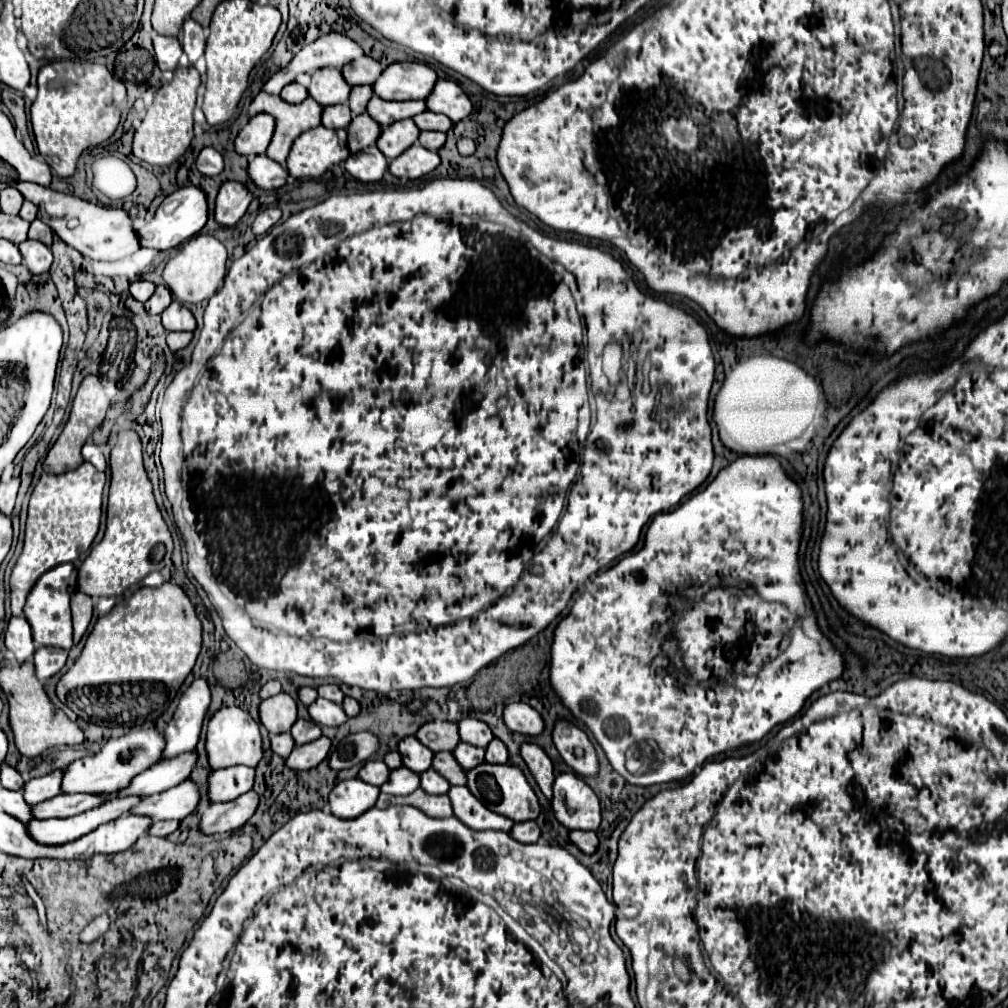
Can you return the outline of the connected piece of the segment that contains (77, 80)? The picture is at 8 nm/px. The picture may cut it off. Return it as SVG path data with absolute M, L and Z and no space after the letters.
M75 58L48 63L38 73L38 97L32 103L32 127L38 151L60 177L76 171L76 161L84 149L96 147L112 137L120 123L120 105L126 87L103 64Z

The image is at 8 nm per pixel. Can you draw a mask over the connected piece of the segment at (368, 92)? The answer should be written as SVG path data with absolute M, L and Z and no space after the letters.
M358 85L358 87L352 87L352 93L350 93L350 109L352 109L352 115L360 115L366 111L366 105L370 101L370 97L374 95L372 87L370 85Z

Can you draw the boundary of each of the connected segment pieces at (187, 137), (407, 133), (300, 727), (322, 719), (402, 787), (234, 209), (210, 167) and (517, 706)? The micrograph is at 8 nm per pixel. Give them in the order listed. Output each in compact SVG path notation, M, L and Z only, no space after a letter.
M190 65L190 67L178 67L174 79L158 89L154 103L148 107L142 125L134 133L134 155L138 159L150 165L168 167L186 153L194 137L192 113L196 107L198 87L200 87L200 73Z
M402 119L400 123L392 123L382 131L378 147L390 161L394 161L398 155L402 155L408 147L412 147L418 141L418 135L420 129L416 127L416 123L412 119Z
M298 719L292 727L292 737L296 741L296 745L304 745L304 743L310 743L314 739L318 739L322 735L320 727L314 723L314 721L304 721L304 719Z
M318 697L310 707L310 717L318 723L318 725L328 725L328 727L340 727L342 723L348 721L348 715L344 713L342 705L332 703L328 699Z
M400 767L390 773L388 783L384 783L382 793L388 795L408 795L420 787L420 775L412 773L408 767Z
M226 181L220 187L220 193L216 197L216 221L220 225L232 227L248 209L252 201L252 191L248 185L238 181Z
M204 147L196 159L196 167L202 175L218 175L224 169L224 159L220 155L220 151L216 151L214 147Z
M510 703L504 709L504 721L508 729L522 733L522 735L542 735L544 719L538 711L534 711L528 703Z

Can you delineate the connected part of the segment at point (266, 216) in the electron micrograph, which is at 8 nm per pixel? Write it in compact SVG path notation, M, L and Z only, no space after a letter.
M270 207L270 209L264 209L252 223L252 231L254 235L264 235L270 227L274 227L282 217L282 211L278 207Z

